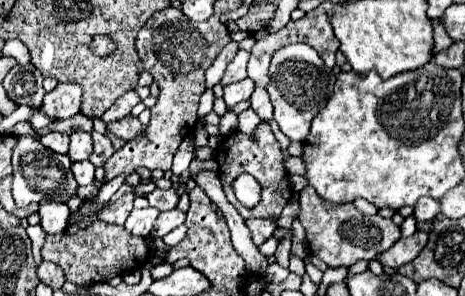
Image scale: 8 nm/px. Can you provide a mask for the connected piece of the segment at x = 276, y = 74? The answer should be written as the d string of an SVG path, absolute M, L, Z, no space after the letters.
M288 44L274 52L270 62L270 84L266 90L274 106L274 120L278 122L282 134L286 134L290 140L304 142L312 118L320 108L326 106L328 98L332 96L334 80L336 76L332 70L324 66L318 52L308 44Z

